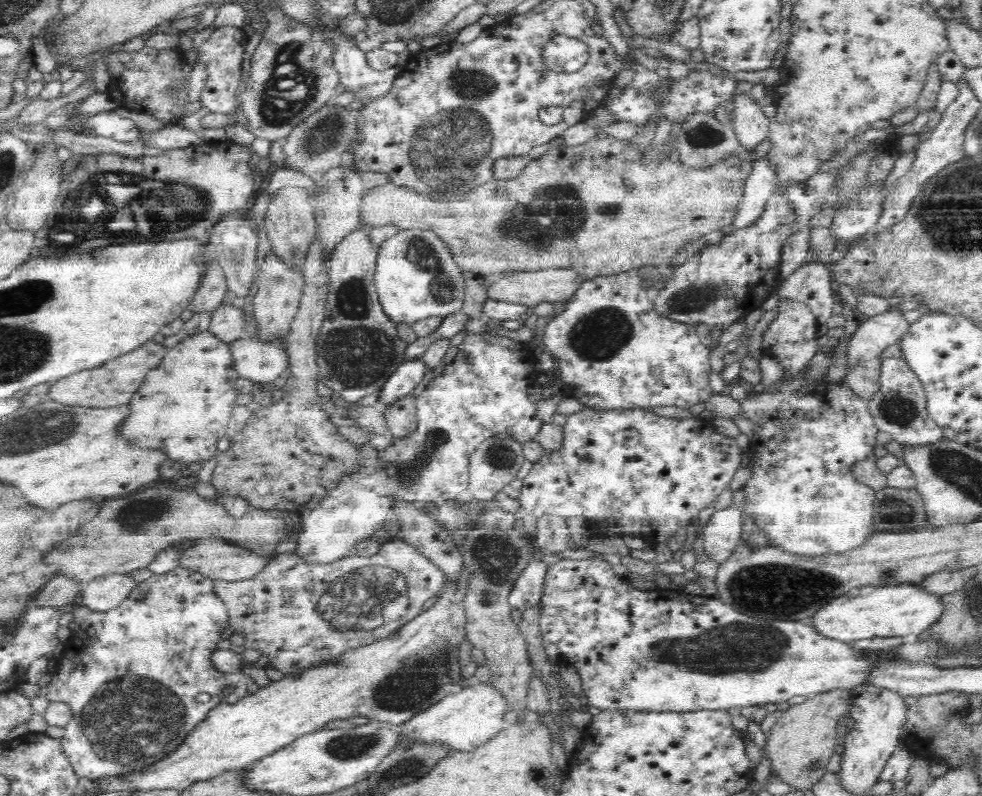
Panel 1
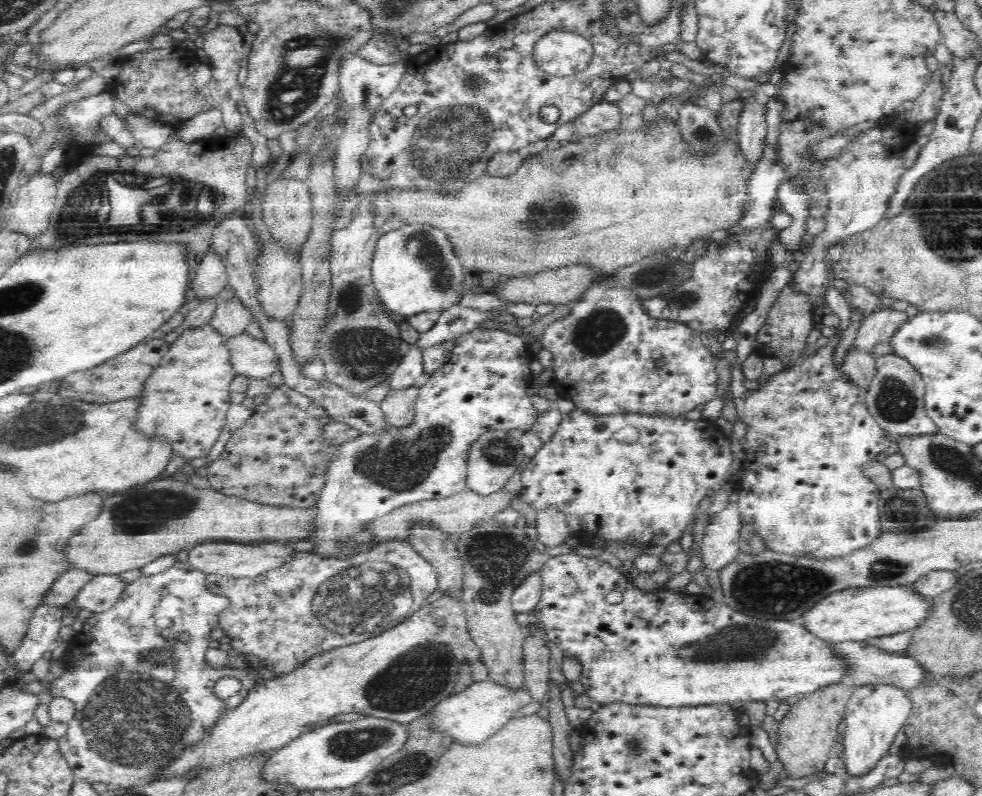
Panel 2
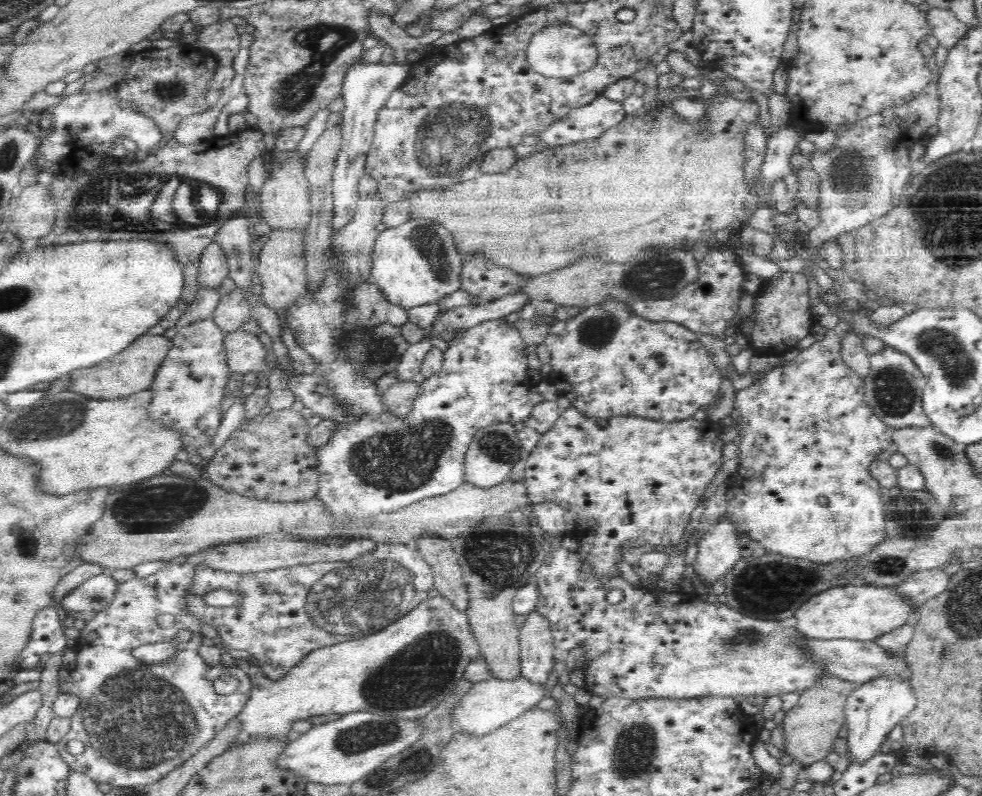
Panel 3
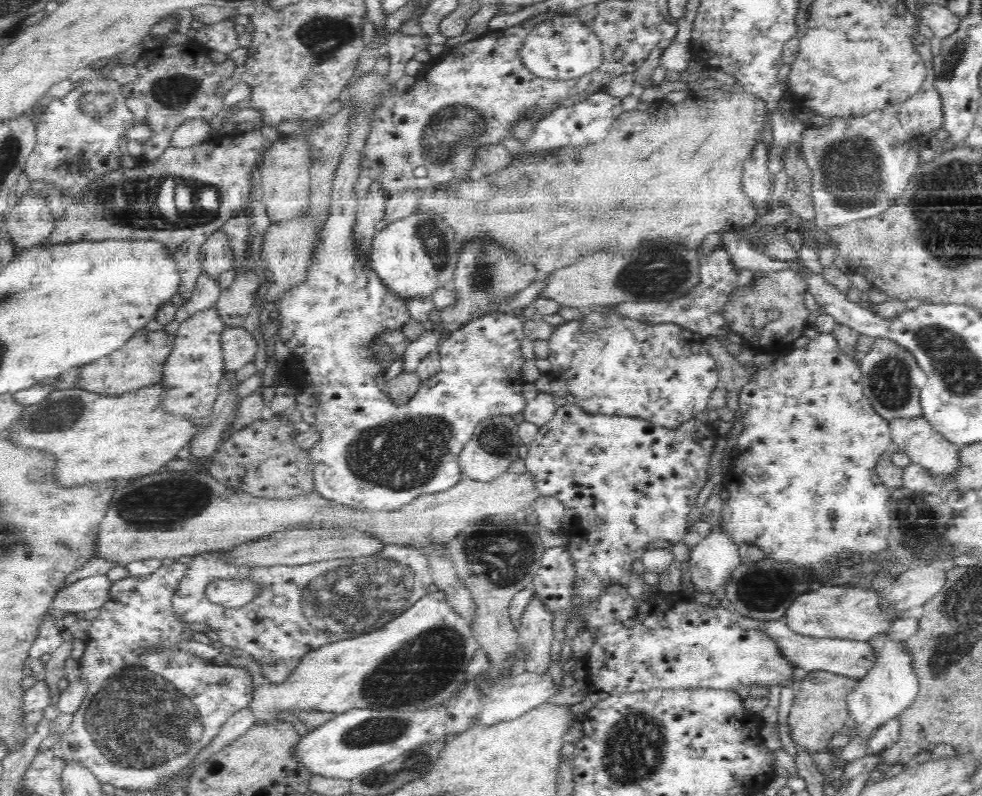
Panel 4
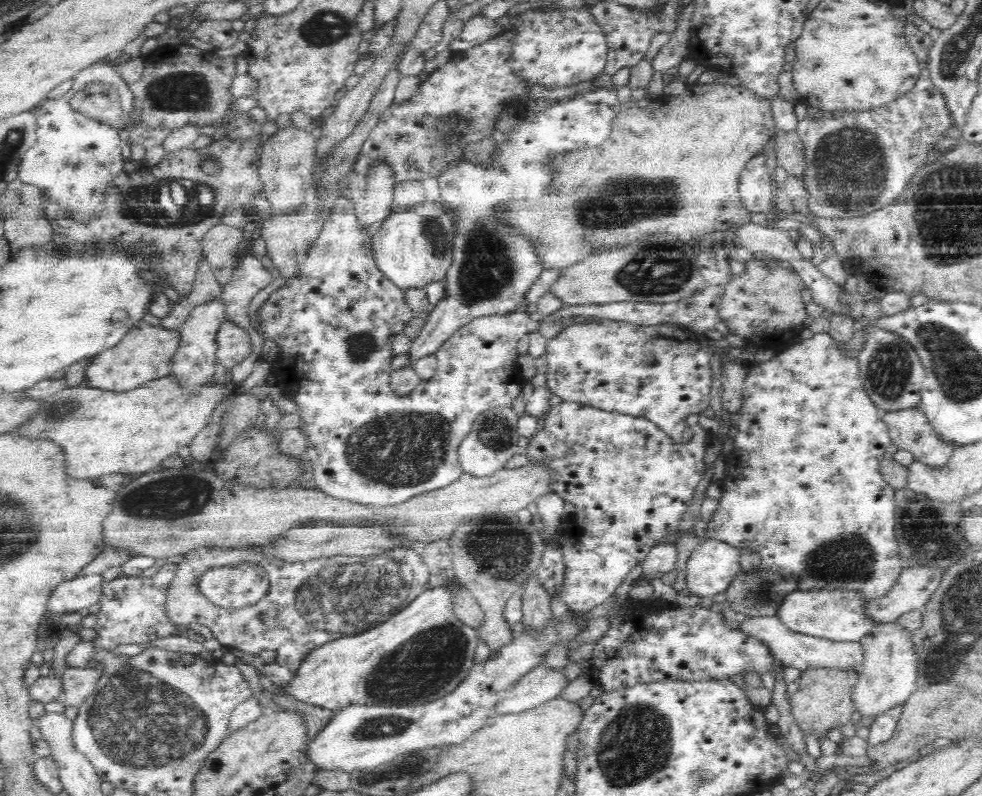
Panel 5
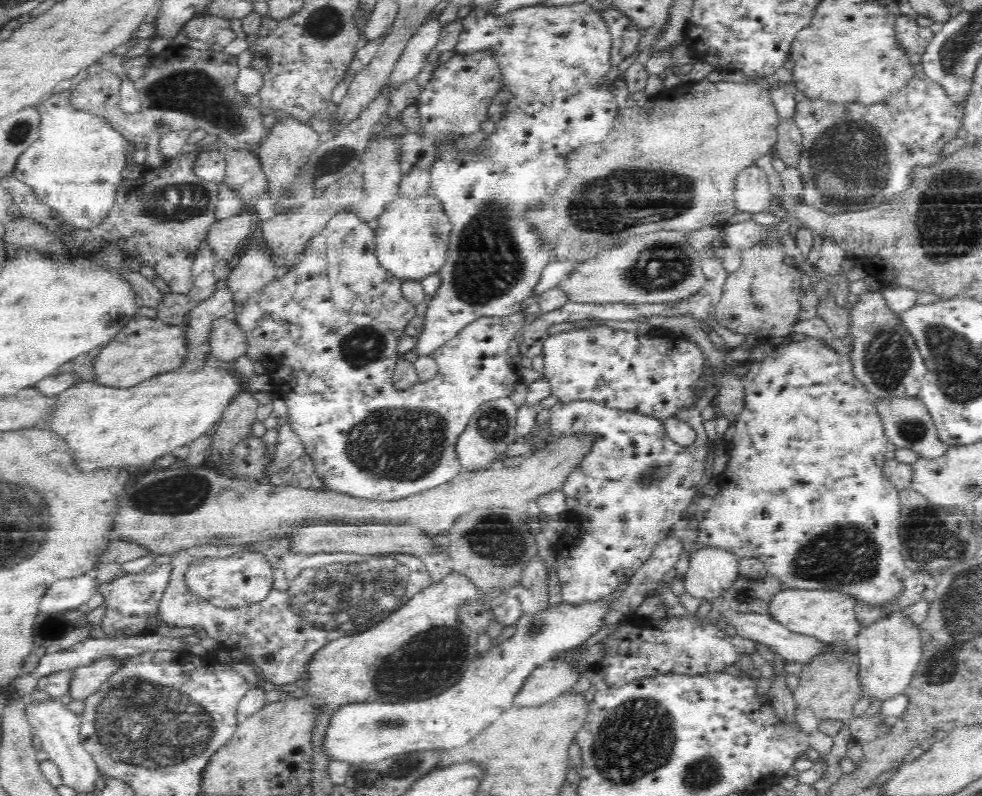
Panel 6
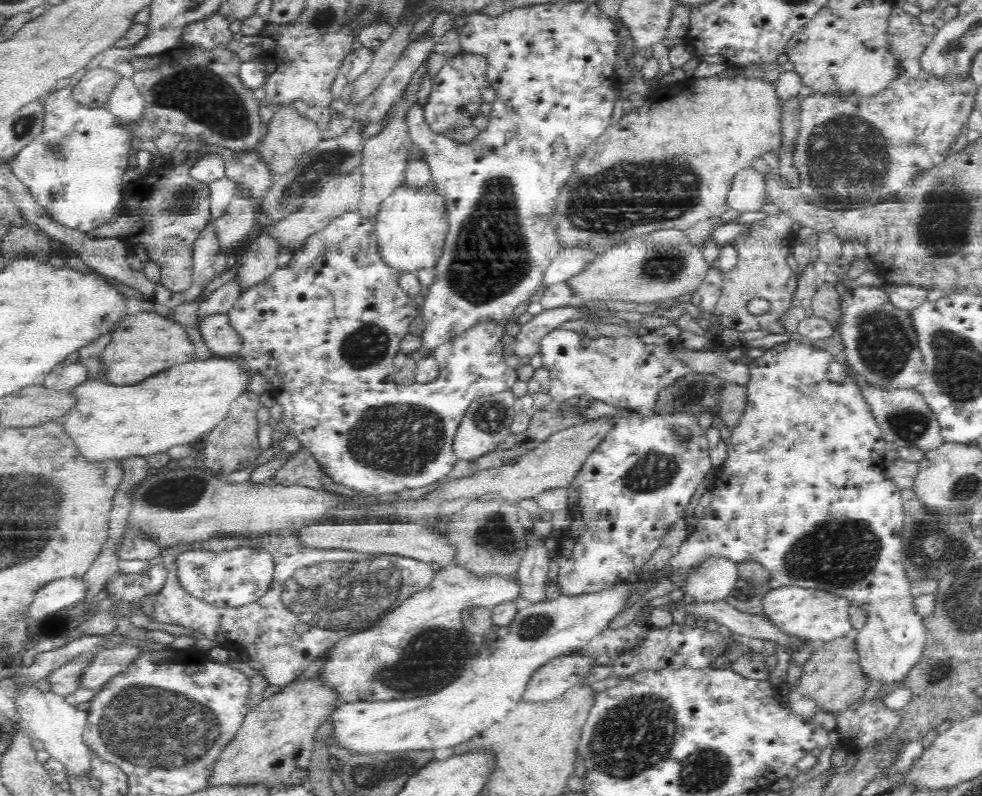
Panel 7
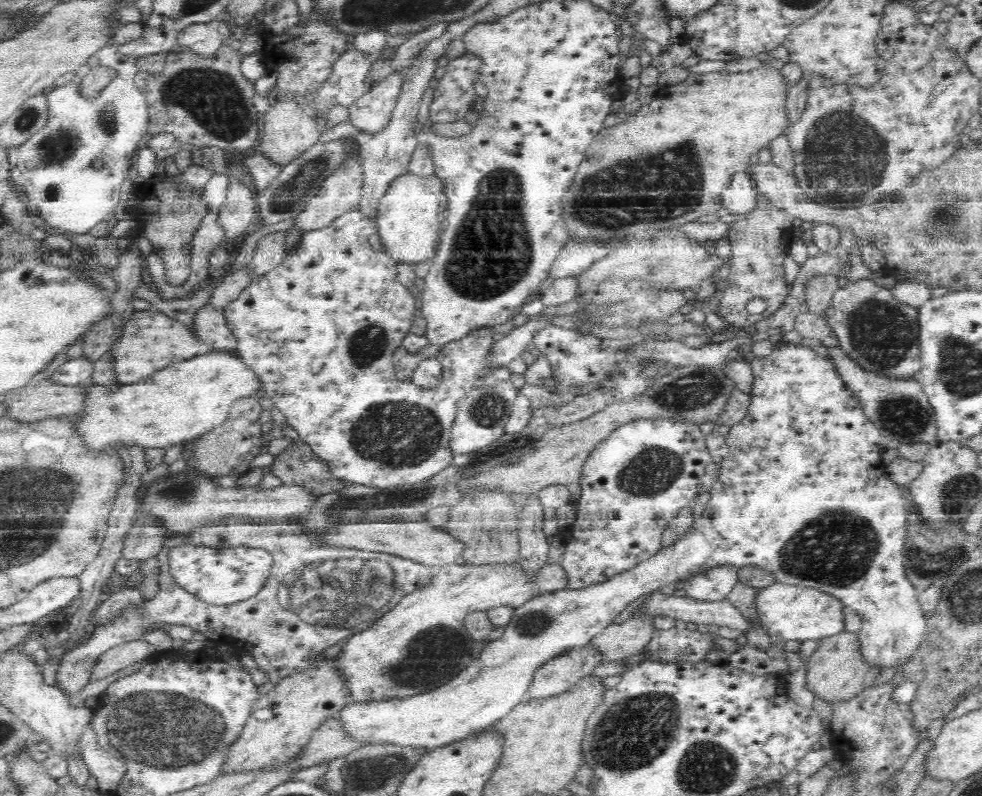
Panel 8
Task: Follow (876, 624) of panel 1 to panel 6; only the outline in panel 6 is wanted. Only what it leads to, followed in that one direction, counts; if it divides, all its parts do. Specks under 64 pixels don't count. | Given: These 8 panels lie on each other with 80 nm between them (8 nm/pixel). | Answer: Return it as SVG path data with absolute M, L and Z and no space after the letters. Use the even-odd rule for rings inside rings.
M788 588L774 592L767 601L767 615L789 632L821 641L822 644L838 641L853 642L861 627L855 620L854 608L856 602L850 595L844 595L829 590L804 590Z

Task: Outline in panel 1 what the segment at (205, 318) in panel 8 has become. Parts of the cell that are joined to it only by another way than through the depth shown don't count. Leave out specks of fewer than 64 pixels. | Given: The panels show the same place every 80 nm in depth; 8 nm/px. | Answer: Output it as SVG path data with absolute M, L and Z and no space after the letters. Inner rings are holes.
M249 336L229 343L233 365L239 377L254 383L271 382L282 376L289 358L274 343Z

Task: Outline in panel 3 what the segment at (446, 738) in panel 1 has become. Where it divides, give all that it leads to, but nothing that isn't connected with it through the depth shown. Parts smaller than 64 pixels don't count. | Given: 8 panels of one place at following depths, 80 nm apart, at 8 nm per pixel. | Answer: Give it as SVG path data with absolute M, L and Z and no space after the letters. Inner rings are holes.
M521 674L512 678L492 677L474 684L470 691L462 698L460 706L453 710L455 722L464 732L486 734L502 724L518 718L524 712L534 708L546 696L546 682L538 683Z

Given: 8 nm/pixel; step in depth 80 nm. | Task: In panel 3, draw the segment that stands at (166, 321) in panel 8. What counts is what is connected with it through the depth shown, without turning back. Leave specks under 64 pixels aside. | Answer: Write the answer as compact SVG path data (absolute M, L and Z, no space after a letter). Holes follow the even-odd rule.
M144 333L137 336L124 350L116 352L108 359L94 366L73 371L68 389L94 398L120 398L150 388L172 347L173 339L170 337Z

